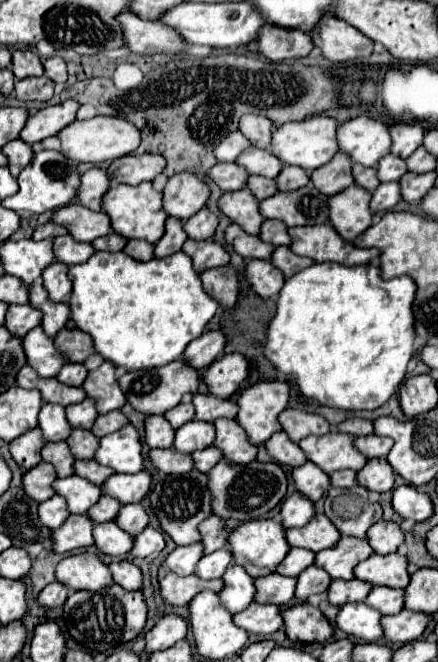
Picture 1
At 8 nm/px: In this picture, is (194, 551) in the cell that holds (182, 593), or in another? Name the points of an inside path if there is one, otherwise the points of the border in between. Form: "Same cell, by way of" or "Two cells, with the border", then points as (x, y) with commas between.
Two cells, with the border (162, 566), (168, 567), (170, 571), (173, 571), (174, 573), (176, 573), (176, 575), (181, 575), (182, 577), (194, 574)

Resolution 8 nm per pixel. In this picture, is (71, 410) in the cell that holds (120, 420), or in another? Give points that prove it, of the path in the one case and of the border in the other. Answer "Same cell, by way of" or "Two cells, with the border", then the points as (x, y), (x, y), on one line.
Two cells, with the border (90, 430), (92, 428), (92, 425), (96, 422), (96, 417), (99, 417), (99, 415)

